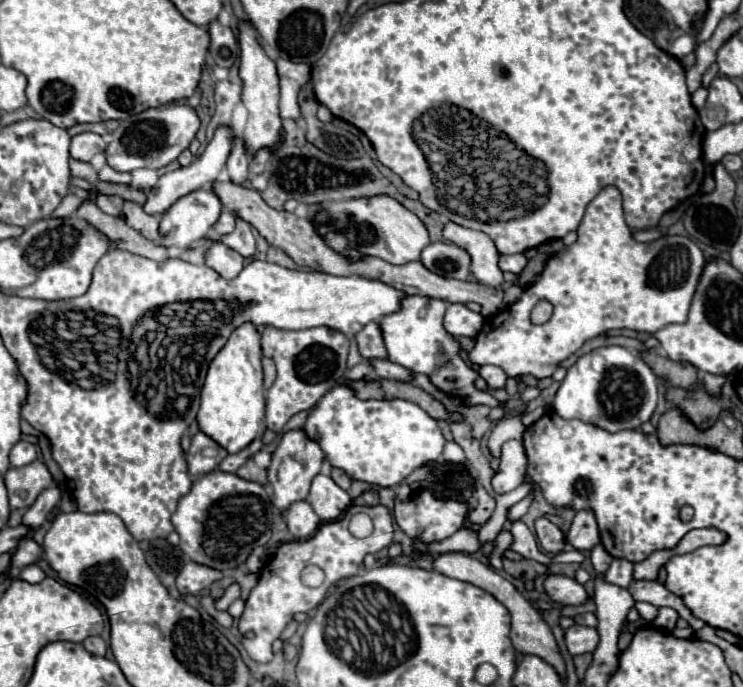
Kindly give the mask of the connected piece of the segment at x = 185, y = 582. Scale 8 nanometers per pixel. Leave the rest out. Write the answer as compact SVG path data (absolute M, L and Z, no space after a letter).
M188 562L182 572L178 574L178 580L176 580L176 586L182 594L192 594L192 596L200 596L204 594L204 590L220 580L222 574L218 570L212 570L208 566L200 566L200 564L194 564L194 562Z

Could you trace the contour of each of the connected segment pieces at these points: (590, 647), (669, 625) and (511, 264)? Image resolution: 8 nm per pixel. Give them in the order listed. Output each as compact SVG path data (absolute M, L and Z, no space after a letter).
M576 624L564 632L564 642L572 656L594 652L598 646L598 640L600 638L598 638L596 628L588 628L588 626L580 626L580 624Z
M658 608L658 614L652 620L652 626L658 628L658 630L672 632L672 628L676 626L676 620L678 620L678 612L676 610L672 610L672 608Z
M510 254L510 256L500 256L500 268L504 272L514 272L520 274L526 266L526 256L524 254Z

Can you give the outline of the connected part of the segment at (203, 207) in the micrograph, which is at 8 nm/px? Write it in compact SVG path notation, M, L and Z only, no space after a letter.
M200 188L200 190L194 190L194 192L186 194L186 196L182 196L178 202L174 202L174 206L170 210L166 210L164 216L160 216L162 244L164 246L186 248L194 240L204 238L210 232L210 228L216 224L216 220L220 216L220 210L222 210L222 202L212 192L212 188Z

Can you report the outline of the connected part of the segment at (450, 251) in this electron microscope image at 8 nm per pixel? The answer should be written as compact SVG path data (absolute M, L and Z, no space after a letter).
M434 242L422 250L420 262L434 274L444 278L468 280L470 276L470 254L452 242Z

